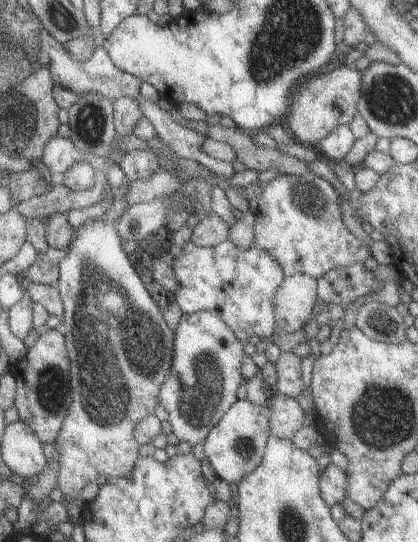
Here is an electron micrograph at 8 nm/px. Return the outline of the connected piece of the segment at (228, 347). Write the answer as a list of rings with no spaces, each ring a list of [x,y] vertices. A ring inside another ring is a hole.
[[[200,310],[181,316],[173,332],[170,370],[157,395],[159,405],[167,412],[171,432],[180,442],[188,442],[190,446],[202,442],[210,432],[211,426],[220,420],[233,402],[236,402],[236,388],[244,379],[241,374],[243,345],[244,343],[234,336],[234,332],[214,312]]]

